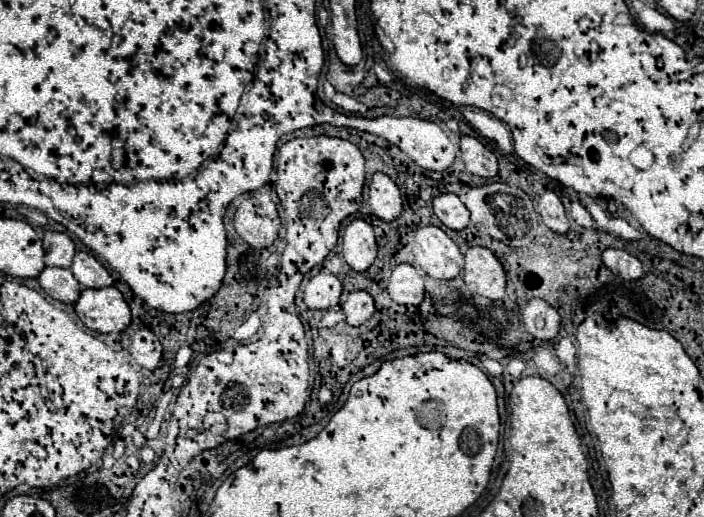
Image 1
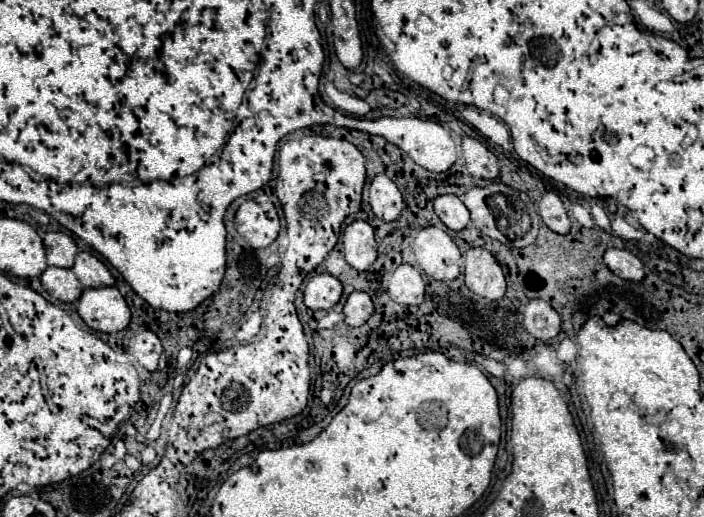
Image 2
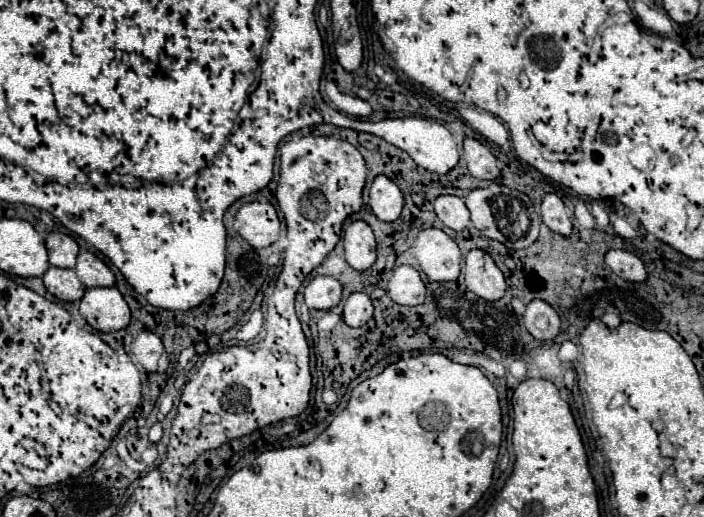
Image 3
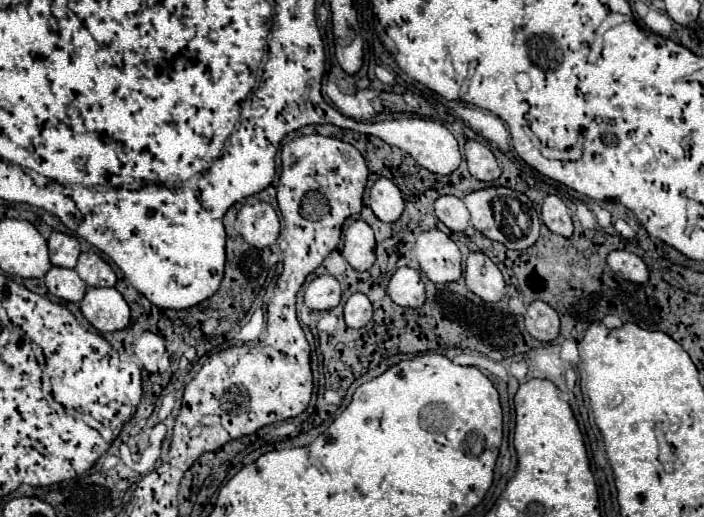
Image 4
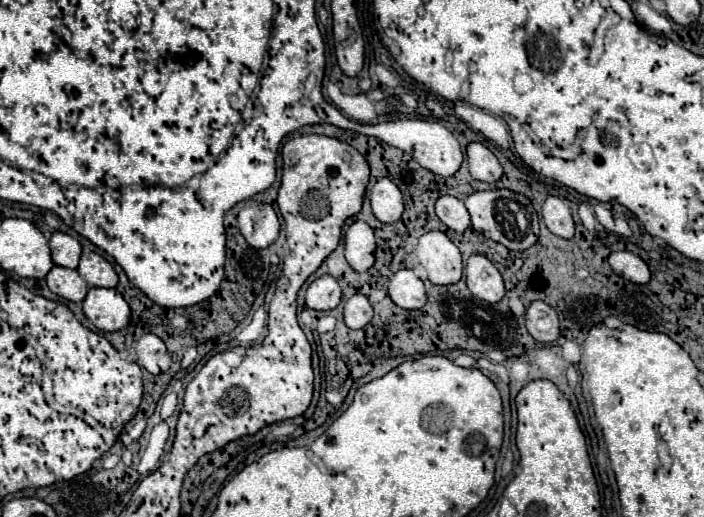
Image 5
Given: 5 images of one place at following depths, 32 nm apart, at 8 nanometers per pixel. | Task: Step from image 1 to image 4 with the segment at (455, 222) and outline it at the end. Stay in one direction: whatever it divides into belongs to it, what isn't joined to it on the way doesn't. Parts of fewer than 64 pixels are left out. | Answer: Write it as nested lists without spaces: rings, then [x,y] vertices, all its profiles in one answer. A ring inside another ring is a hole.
[[[440,196],[434,202],[434,208],[440,222],[444,222],[454,232],[462,232],[470,224],[470,212],[466,204],[456,196]]]

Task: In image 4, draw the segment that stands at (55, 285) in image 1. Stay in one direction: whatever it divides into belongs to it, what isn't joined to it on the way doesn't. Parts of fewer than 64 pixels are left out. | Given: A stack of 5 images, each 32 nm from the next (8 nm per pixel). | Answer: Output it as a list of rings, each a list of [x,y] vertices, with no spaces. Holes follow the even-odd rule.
[[[52,266],[48,270],[48,274],[44,276],[44,282],[46,282],[50,294],[54,294],[56,298],[66,300],[66,302],[80,302],[86,294],[86,284],[80,280],[76,270]]]

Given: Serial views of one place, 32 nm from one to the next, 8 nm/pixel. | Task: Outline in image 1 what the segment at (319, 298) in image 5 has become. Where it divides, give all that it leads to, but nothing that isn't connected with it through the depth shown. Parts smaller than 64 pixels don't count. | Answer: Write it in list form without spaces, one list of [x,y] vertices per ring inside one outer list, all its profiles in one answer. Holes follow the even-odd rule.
[[[320,272],[304,286],[304,302],[308,308],[332,308],[340,302],[342,282],[330,272]]]

